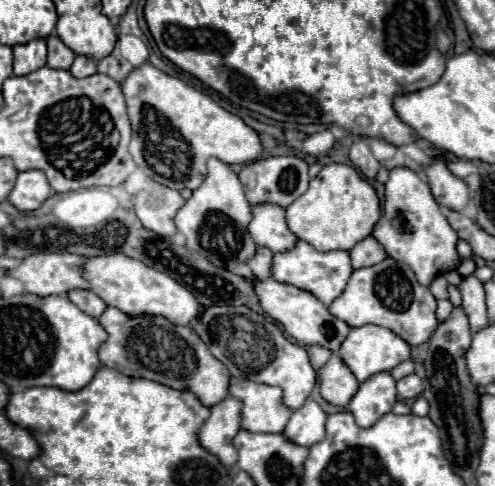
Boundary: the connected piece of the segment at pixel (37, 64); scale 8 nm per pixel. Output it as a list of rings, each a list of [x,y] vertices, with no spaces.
[[[32,39],[14,47],[14,75],[26,75],[46,65],[46,41]]]

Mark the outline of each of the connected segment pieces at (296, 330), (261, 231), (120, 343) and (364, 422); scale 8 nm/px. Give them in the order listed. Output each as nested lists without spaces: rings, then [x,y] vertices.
[[[252,277],[250,281],[252,281],[254,293],[258,295],[258,301],[260,301],[260,307],[264,309],[264,313],[268,317],[272,317],[274,321],[278,321],[284,327],[284,331],[288,335],[292,335],[300,345],[318,343],[322,347],[328,347],[330,351],[336,351],[340,347],[340,343],[344,341],[344,337],[348,333],[348,325],[344,321],[332,317],[328,313],[328,307],[322,301],[318,301],[312,293],[302,291],[292,285],[286,285],[286,283],[280,283],[272,277],[268,277],[264,281],[256,281]]]
[[[252,205],[248,233],[256,245],[268,247],[272,253],[288,251],[296,243],[296,235],[286,225],[286,209],[280,205]]]
[[[108,307],[100,317],[98,323],[104,327],[104,331],[108,333],[108,339],[100,345],[98,349],[98,357],[102,361],[102,365],[118,369],[120,373],[128,375],[128,377],[144,377],[156,383],[162,383],[166,387],[178,389],[178,391],[190,391],[194,393],[200,403],[204,407],[212,407],[216,403],[220,403],[222,399],[228,397],[228,381],[230,381],[230,373],[226,369],[224,363],[220,363],[204,345],[204,341],[194,333],[192,327],[188,325],[174,325],[170,323],[166,317],[156,317],[156,315],[138,315],[138,317],[130,317],[124,315],[120,309]]]
[[[376,373],[360,383],[358,393],[350,399],[348,409],[360,427],[374,425],[382,415],[390,413],[396,403],[396,383],[390,373]]]

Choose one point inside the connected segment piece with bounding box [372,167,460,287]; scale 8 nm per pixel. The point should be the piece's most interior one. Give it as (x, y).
(413, 229)

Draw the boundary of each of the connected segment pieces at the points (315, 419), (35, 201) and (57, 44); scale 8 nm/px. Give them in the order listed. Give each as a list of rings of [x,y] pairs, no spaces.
[[[308,399],[300,409],[292,413],[282,435],[296,445],[310,447],[324,439],[324,423],[326,423],[326,413],[320,409],[316,401]]]
[[[42,171],[18,173],[16,185],[8,195],[8,201],[20,211],[34,211],[50,197],[50,185]]]
[[[50,35],[48,39],[48,67],[52,69],[70,69],[74,61],[74,51],[70,51],[58,35]]]

